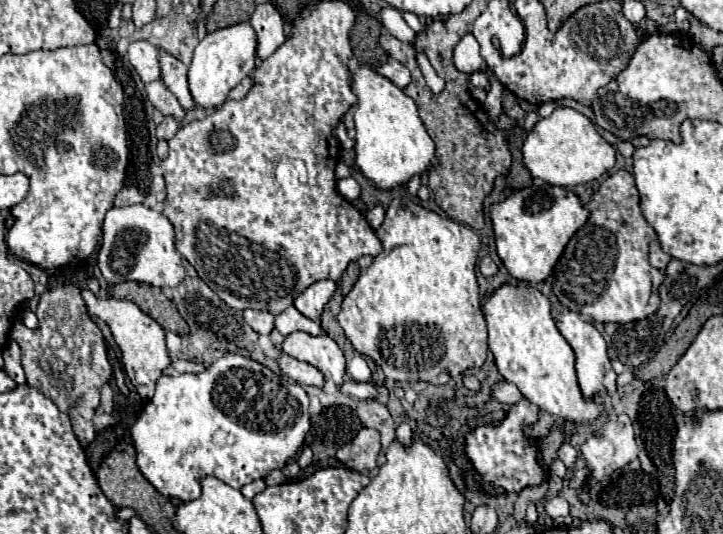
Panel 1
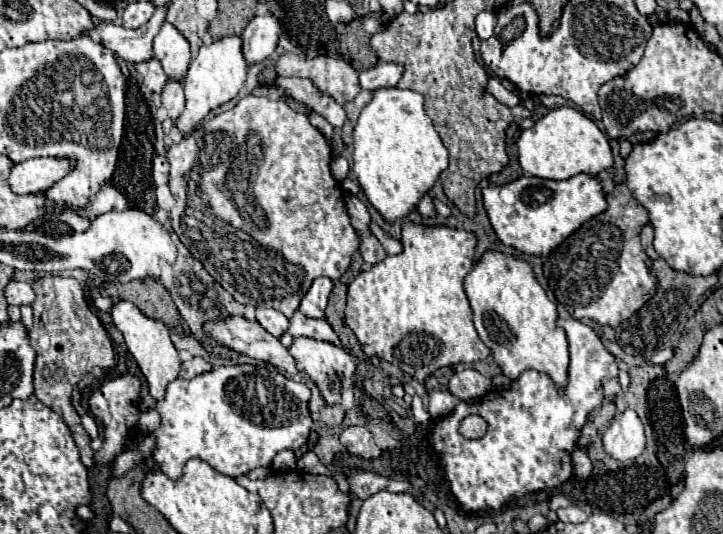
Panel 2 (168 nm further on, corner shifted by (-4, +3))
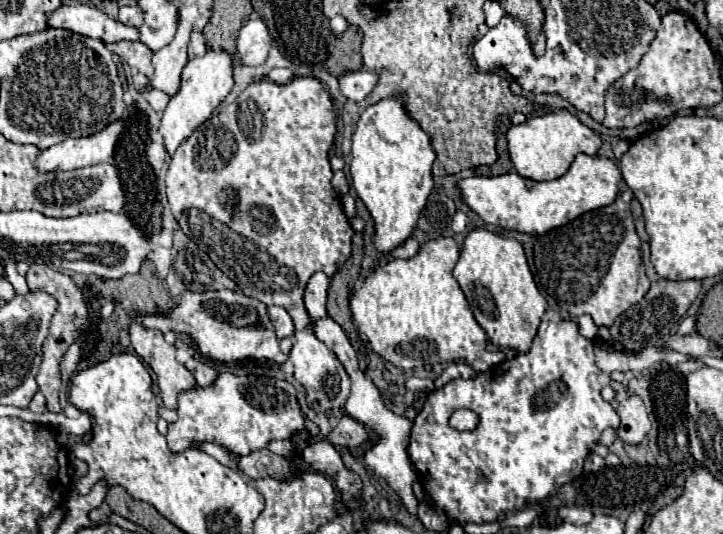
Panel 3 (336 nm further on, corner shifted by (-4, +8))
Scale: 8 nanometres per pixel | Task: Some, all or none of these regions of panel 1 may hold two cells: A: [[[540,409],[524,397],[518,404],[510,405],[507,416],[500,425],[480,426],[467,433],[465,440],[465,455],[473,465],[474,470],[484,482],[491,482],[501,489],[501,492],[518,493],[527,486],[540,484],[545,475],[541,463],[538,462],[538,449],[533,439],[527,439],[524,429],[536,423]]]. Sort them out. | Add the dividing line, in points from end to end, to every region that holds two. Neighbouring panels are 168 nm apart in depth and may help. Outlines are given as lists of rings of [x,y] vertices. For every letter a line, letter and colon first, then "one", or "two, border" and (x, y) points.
A: one

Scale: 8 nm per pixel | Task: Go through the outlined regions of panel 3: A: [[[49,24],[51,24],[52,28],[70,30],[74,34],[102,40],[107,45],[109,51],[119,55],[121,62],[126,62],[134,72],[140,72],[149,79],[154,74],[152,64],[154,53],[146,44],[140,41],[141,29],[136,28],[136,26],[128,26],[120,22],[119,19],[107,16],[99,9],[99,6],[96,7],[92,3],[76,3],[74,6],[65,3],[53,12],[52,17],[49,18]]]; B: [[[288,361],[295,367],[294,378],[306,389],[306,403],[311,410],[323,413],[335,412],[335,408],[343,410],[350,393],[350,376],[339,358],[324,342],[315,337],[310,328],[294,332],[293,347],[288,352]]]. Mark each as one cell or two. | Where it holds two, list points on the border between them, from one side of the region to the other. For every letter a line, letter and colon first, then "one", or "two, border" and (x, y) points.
A: two, border (140, 41), (121, 40), (115, 44), (106, 44)
B: one

